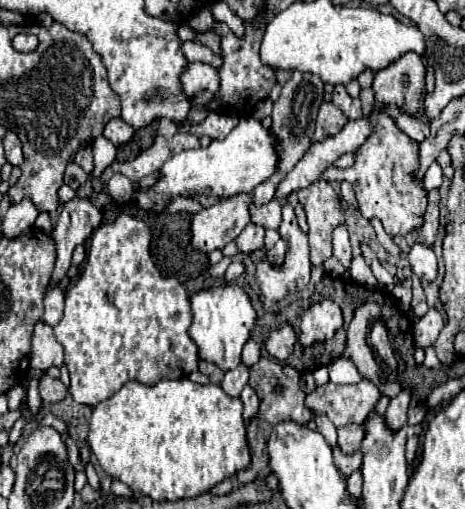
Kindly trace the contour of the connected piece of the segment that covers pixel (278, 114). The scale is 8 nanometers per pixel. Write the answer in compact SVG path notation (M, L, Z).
M296 70L296 72L292 72L292 78L282 86L282 94L274 102L272 126L270 126L270 130L280 138L280 148L278 148L280 162L278 162L276 174L254 190L254 204L256 206L262 206L262 204L266 204L266 202L270 202L274 198L278 182L296 166L296 162L310 148L310 144L312 144L312 130L314 130L316 114L318 114L318 108L320 108L322 100L324 100L324 82L316 74L308 74L308 72L298 72Z

